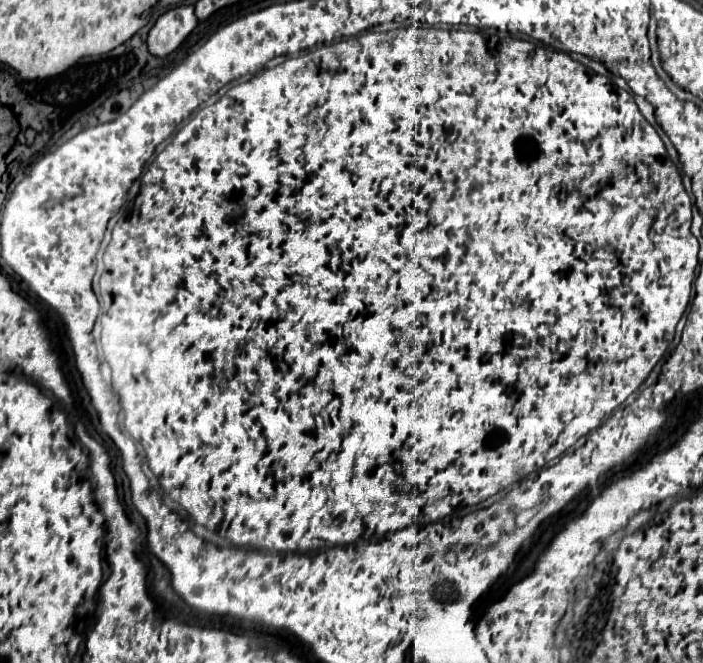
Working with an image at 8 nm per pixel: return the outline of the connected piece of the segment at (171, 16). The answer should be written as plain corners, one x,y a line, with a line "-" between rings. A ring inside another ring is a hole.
179,5
165,11
153,25
147,37
149,51
157,57
169,55
177,49
183,39
197,27
195,7
193,5

